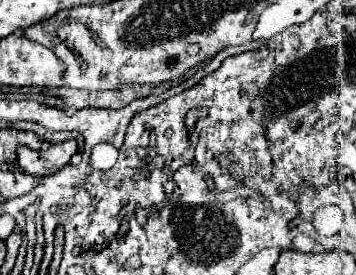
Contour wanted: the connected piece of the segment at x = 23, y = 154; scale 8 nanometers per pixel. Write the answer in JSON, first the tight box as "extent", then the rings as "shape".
{"extent":[17,139,77,177],"shape":[[[73,139],[49,145],[47,151],[33,151],[21,145],[17,149],[17,161],[23,171],[41,177],[41,175],[53,175],[61,171],[75,153],[77,153],[77,141]]]}

